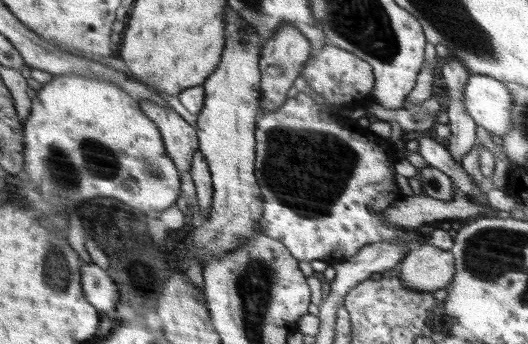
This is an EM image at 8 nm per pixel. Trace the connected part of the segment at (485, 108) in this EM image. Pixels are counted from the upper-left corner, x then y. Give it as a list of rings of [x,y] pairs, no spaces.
[[[471,74],[463,89],[463,104],[470,117],[490,133],[503,137],[511,130],[511,92],[504,82]]]

